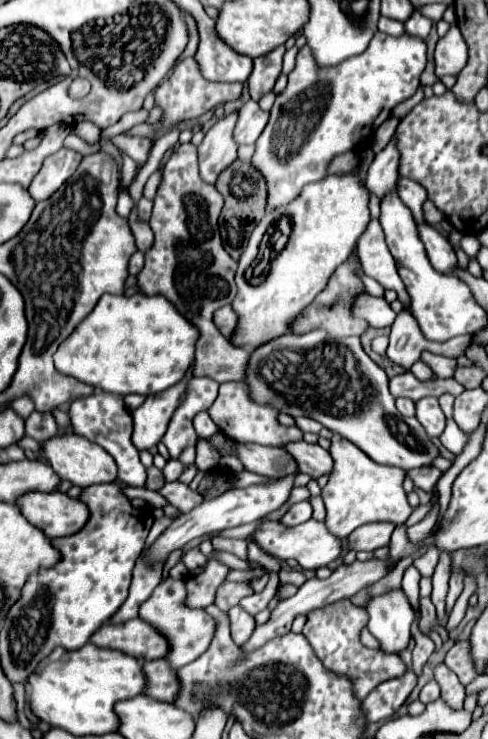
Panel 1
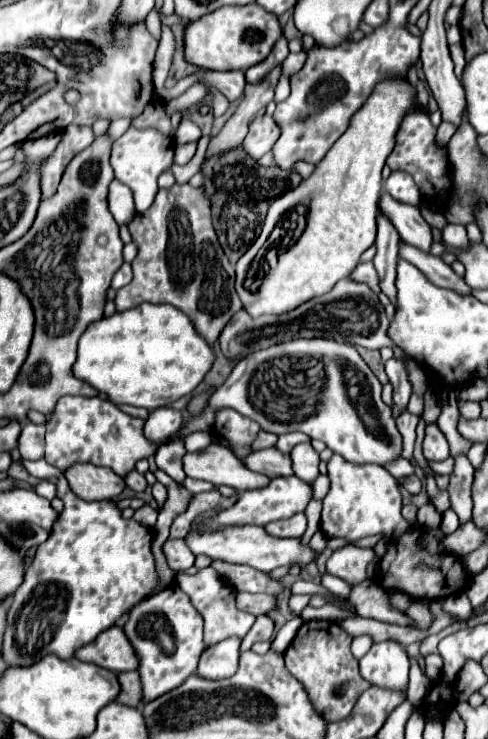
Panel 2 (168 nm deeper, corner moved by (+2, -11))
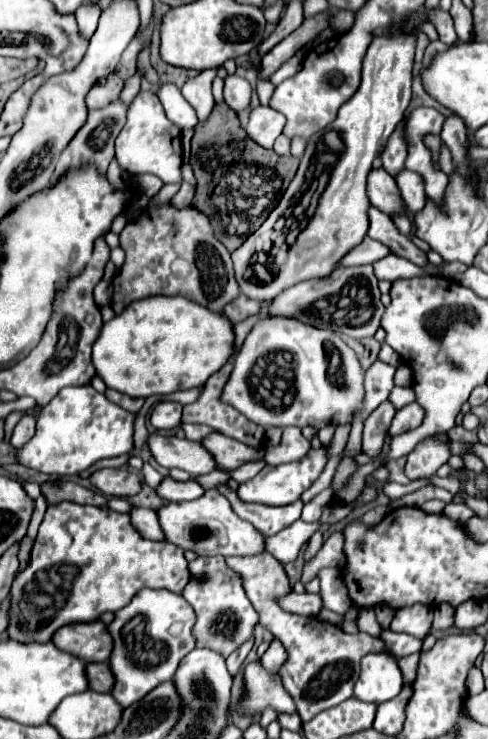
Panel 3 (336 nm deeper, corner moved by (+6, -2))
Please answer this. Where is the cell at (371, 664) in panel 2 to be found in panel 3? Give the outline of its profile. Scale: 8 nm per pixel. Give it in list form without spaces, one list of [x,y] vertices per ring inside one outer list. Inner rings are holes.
[[[390,652],[366,654],[360,662],[360,678],[354,686],[354,696],[364,702],[386,702],[402,690],[402,670],[398,658]]]

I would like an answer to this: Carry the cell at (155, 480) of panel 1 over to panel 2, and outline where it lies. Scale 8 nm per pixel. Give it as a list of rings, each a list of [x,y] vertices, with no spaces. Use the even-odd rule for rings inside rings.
[[[130,471],[130,473],[124,477],[124,481],[126,481],[126,485],[128,485],[130,489],[134,489],[134,491],[144,491],[144,487],[146,487],[146,479],[144,479],[144,475],[140,475],[138,471]]]

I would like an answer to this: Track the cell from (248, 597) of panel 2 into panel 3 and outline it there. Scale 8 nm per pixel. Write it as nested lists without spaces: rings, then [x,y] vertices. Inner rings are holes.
[[[294,590],[284,594],[284,596],[280,596],[276,602],[286,612],[300,614],[300,616],[318,616],[318,612],[322,608],[320,594],[296,594]]]

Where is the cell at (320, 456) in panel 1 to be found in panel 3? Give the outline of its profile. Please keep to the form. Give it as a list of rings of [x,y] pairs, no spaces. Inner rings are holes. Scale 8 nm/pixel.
[[[210,434],[202,444],[216,458],[220,470],[234,470],[248,460],[264,460],[264,448],[256,450],[252,446],[244,446],[244,442],[236,442],[224,434]]]

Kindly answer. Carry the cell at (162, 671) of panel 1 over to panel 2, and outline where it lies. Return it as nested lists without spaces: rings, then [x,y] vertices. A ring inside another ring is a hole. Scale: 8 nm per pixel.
[[[126,671],[126,673],[118,673],[118,683],[120,683],[120,693],[116,697],[118,703],[122,705],[130,705],[130,707],[142,707],[140,703],[140,679],[136,675],[136,671]]]

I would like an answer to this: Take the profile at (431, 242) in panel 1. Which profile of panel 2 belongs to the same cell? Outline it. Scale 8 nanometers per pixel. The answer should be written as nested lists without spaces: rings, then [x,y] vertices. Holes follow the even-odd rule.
[[[382,193],[378,205],[382,215],[396,227],[400,239],[412,243],[414,247],[420,247],[422,251],[430,251],[432,233],[430,233],[430,225],[420,215],[420,207],[396,201],[388,193]]]

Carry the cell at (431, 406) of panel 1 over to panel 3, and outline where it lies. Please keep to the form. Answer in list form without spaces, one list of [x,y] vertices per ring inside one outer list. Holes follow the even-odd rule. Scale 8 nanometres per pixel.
[[[434,434],[432,438],[424,438],[416,444],[416,448],[408,454],[406,476],[410,480],[420,480],[436,474],[436,470],[448,462],[448,434]],[[440,438],[440,442],[436,442]]]

